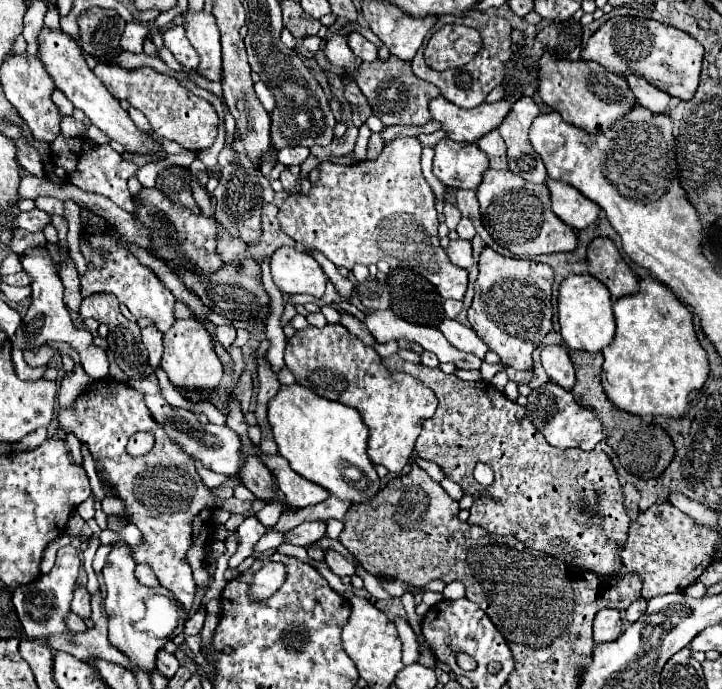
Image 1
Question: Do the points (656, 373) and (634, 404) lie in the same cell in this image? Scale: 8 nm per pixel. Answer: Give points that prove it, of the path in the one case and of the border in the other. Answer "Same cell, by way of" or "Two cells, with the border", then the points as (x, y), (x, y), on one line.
Same cell, by way of (652, 393)

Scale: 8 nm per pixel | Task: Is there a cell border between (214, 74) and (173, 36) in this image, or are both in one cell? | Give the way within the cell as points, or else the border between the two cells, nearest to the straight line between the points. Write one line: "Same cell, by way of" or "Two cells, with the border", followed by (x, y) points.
Two cells, with the border (184, 26), (187, 37), (191, 42), (191, 45), (193, 45), (195, 51), (197, 51), (197, 53), (199, 54), (200, 63), (196, 70)

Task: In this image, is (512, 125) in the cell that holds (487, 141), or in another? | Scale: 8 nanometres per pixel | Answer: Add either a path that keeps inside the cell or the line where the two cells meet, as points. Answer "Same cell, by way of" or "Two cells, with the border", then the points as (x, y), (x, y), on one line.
Two cells, with the border (498, 129), (499, 133), (501, 134), (501, 137), (505, 140), (506, 143), (506, 158), (508, 163), (508, 169)

